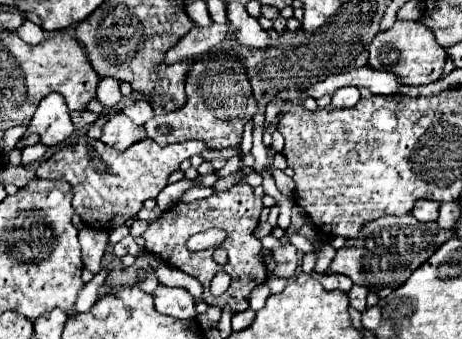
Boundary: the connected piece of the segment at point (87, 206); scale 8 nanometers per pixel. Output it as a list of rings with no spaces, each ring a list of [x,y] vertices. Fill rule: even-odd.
[[[79,135],[75,137],[71,143],[67,143],[63,149],[59,149],[51,159],[43,161],[37,167],[37,177],[39,179],[63,179],[73,187],[73,209],[75,213],[85,221],[85,225],[93,227],[93,229],[115,229],[119,225],[123,225],[125,221],[133,219],[141,207],[145,199],[155,199],[161,189],[167,185],[167,179],[173,171],[179,169],[183,159],[189,159],[193,155],[201,155],[205,149],[203,141],[183,141],[183,143],[175,143],[175,145],[159,145],[153,139],[143,139],[139,143],[135,143],[135,147],[131,145],[127,151],[119,153],[117,149],[103,145],[97,139],[89,139],[87,135]]]

